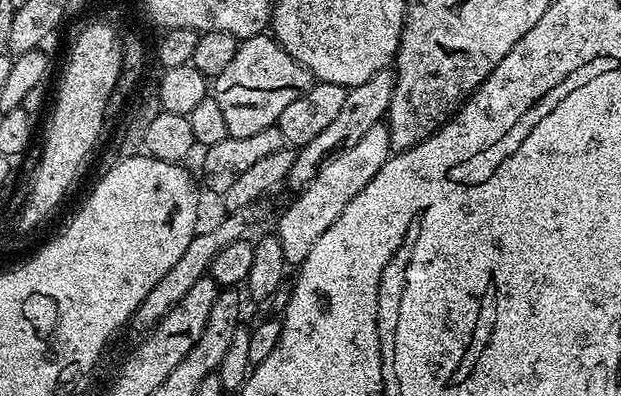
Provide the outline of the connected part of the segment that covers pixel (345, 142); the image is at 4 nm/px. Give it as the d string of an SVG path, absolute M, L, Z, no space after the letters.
M385 68L374 72L374 76L370 76L370 80L366 80L366 84L347 87L346 100L342 103L342 109L339 110L334 121L319 136L314 136L314 140L310 140L310 144L296 150L296 159L286 179L287 189L292 189L292 192L301 191L304 186L314 180L320 166L327 162L332 155L344 149L353 148L354 144L358 144L358 140L362 140L362 136L370 131L370 128L383 123L390 106L390 96L394 94L395 83L395 73L391 69Z

